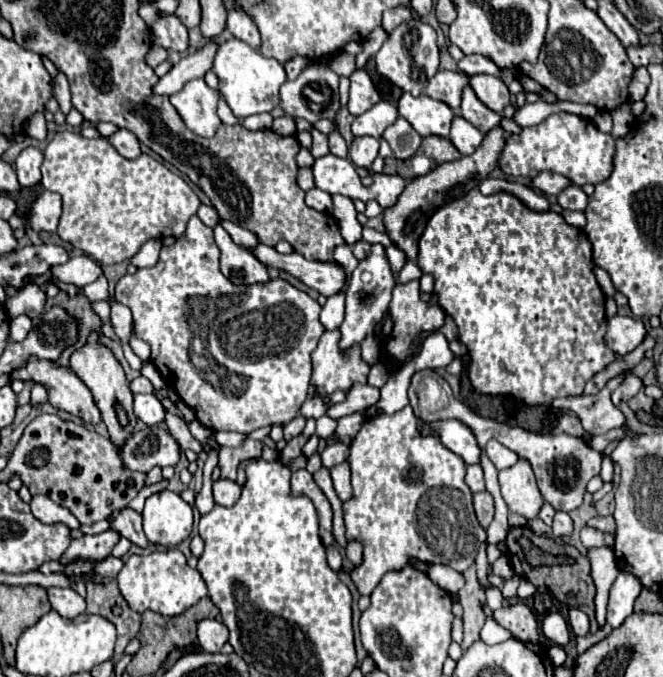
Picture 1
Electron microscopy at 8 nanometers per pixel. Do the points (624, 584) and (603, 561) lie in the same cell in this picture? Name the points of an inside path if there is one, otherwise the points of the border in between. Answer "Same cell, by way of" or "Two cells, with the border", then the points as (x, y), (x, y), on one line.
Two cells, with the border (607, 624), (607, 605), (610, 590), (611, 587), (613, 587), (615, 579), (619, 576), (620, 570)

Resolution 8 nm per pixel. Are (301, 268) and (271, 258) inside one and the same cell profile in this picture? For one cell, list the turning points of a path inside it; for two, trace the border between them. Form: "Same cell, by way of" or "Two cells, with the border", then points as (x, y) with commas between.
Same cell, by way of (286, 264)

